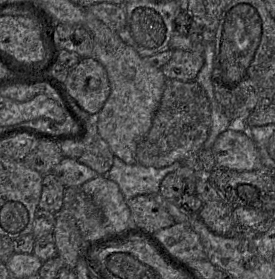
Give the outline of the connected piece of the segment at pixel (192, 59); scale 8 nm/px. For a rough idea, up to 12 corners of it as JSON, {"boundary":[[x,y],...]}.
{"boundary":[[174,49],[161,70],[168,79],[194,81],[204,53]]}

